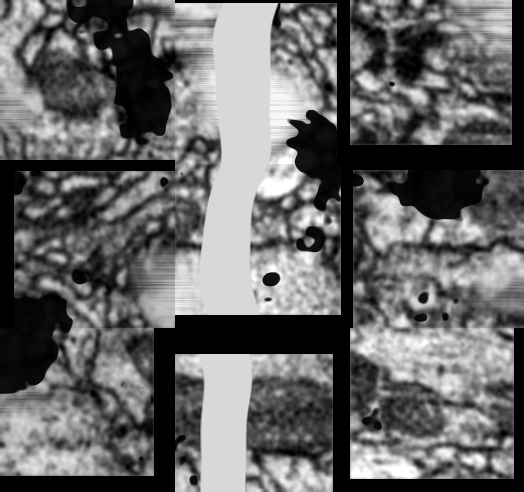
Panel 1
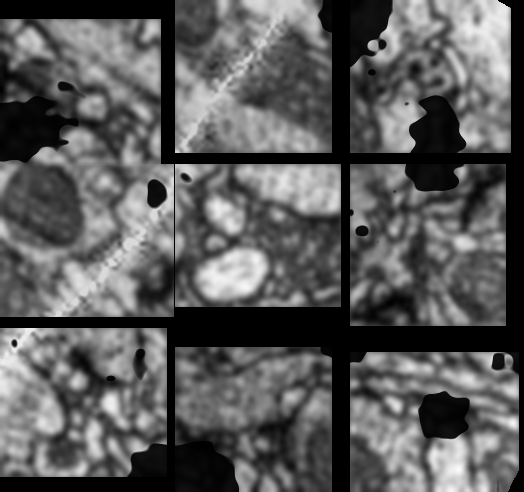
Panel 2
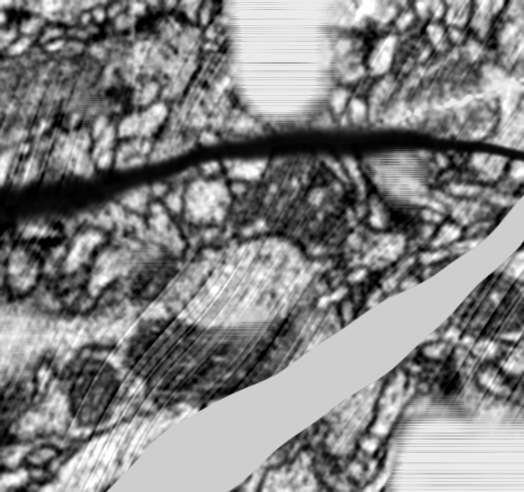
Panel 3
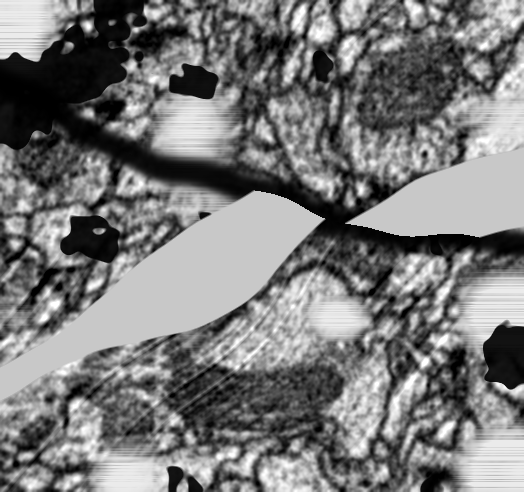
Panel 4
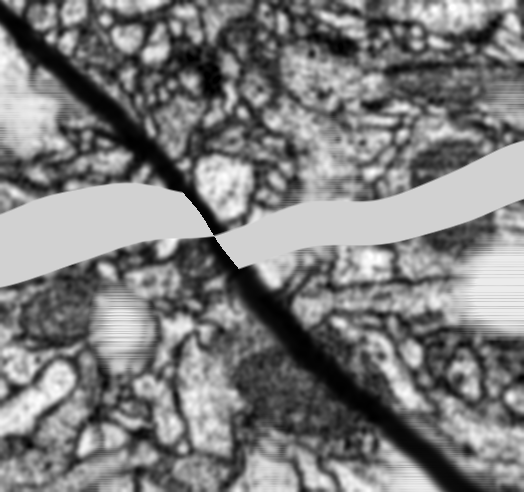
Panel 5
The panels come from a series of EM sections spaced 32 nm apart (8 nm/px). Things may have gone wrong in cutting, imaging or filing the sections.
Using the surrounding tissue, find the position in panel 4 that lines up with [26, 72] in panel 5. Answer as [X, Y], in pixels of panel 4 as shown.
[495, 96]

